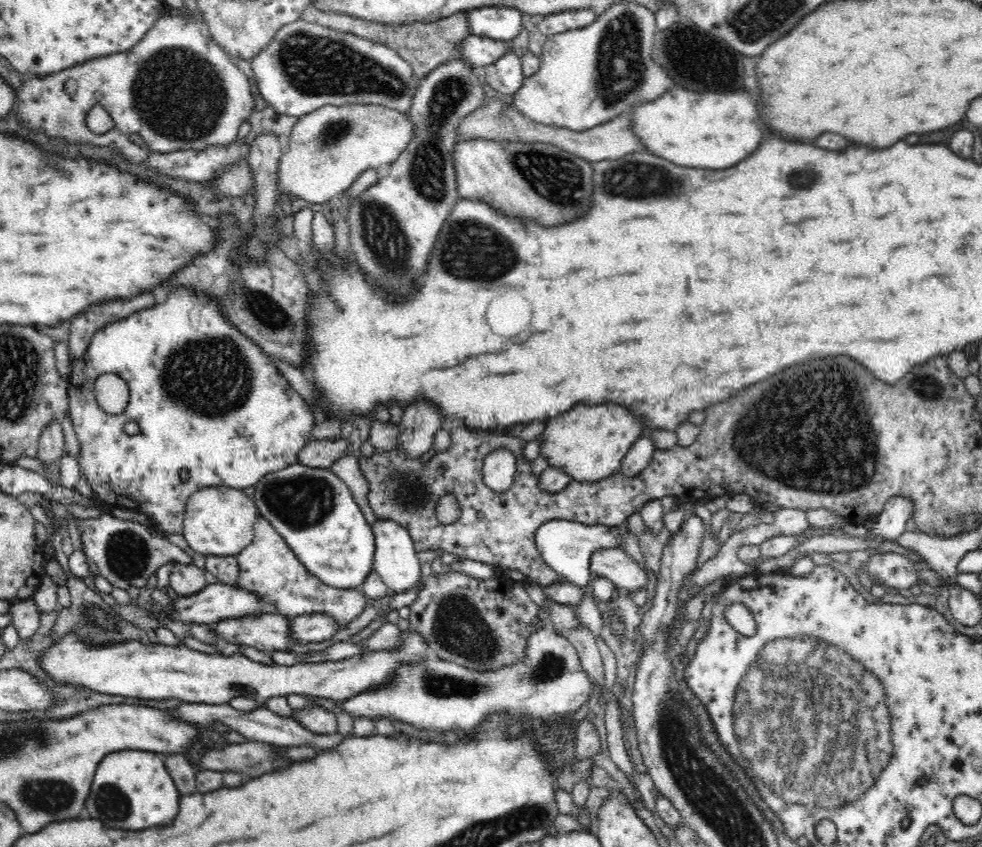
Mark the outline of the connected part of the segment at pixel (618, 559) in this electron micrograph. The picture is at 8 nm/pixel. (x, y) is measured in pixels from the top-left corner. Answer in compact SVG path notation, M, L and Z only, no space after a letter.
M602 549L593 554L590 565L591 575L602 576L616 587L626 589L632 596L650 584L650 570L640 565L623 549Z

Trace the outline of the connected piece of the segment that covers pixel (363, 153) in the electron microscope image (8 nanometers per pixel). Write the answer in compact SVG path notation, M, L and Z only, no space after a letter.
M376 104L322 106L308 115L298 117L298 121L290 130L286 142L287 148L282 151L278 171L276 171L278 198L282 195L290 195L292 198L301 198L308 203L328 202L336 194L346 192L366 170L376 170L384 164L392 165L416 136L418 131L409 113Z

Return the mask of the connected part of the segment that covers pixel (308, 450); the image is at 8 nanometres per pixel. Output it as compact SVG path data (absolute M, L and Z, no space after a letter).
M349 434L339 438L323 438L308 442L299 452L298 462L310 468L332 469L333 464L350 452Z

